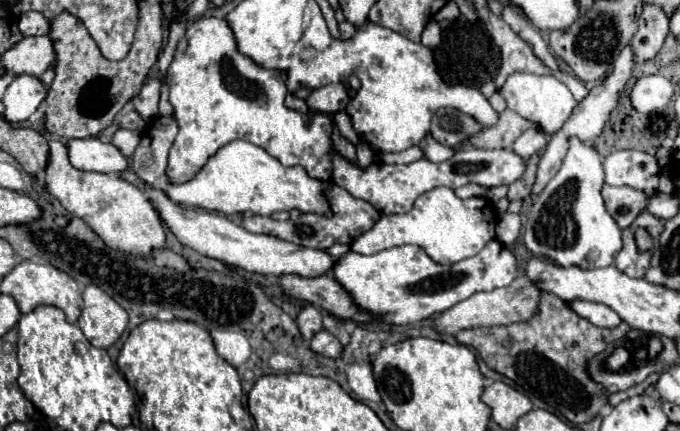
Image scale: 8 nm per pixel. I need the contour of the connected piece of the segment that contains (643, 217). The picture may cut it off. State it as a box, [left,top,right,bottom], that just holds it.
[632,211,662,237]

